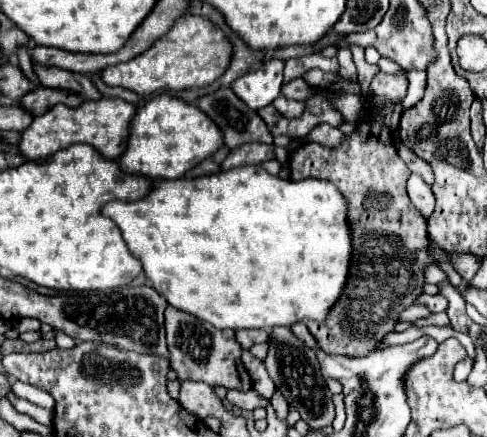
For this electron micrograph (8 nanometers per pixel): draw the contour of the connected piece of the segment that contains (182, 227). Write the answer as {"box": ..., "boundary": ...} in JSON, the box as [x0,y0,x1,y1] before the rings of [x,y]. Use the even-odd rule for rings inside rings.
{"box":[102,167,350,329],"boundary":[[[234,167],[230,171],[220,171],[208,177],[196,179],[174,179],[174,181],[156,181],[154,191],[140,199],[140,201],[110,201],[102,209],[104,215],[112,217],[122,231],[122,237],[128,249],[142,261],[146,277],[152,281],[152,287],[166,297],[170,305],[180,311],[192,313],[194,317],[212,323],[218,329],[266,329],[272,325],[290,327],[292,323],[310,319],[310,321],[324,321],[330,309],[334,307],[334,299],[342,295],[342,287],[346,287],[346,271],[350,271],[350,223],[346,219],[346,199],[334,187],[334,183],[324,179],[302,179],[302,181],[288,181],[276,175],[270,175],[264,167]]]}

